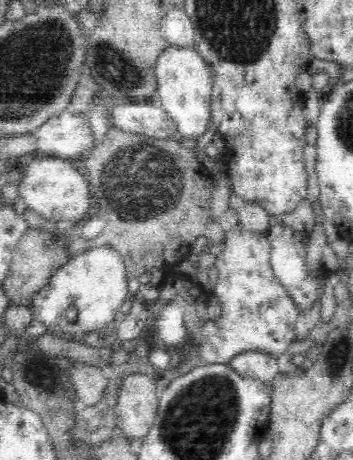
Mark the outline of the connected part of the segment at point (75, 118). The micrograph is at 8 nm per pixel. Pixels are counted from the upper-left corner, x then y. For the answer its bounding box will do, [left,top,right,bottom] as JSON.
[33,107,94,157]

